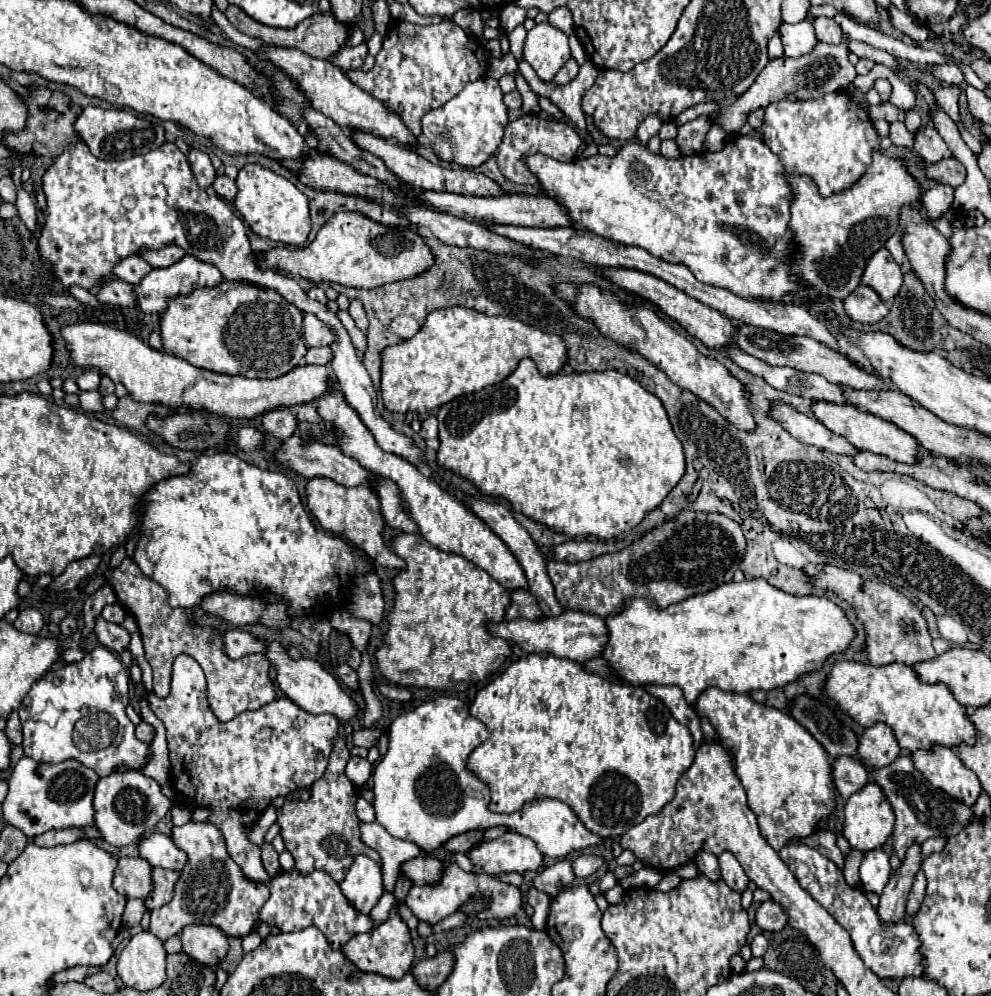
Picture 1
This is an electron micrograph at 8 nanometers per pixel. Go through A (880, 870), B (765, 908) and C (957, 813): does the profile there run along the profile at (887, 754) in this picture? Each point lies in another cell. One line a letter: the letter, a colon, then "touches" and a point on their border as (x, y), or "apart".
A: apart
B: apart
C: touches (886, 765)

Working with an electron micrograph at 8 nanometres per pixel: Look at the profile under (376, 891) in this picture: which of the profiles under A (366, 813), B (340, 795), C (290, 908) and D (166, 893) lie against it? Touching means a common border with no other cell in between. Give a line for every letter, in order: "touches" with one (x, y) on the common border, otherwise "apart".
A: apart
B: touches (352, 861)
C: touches (349, 901)
D: apart

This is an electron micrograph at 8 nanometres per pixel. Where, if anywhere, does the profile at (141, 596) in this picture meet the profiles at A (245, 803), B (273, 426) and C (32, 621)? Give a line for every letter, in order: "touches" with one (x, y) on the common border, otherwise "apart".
A: touches (237, 714)
B: apart
C: apart

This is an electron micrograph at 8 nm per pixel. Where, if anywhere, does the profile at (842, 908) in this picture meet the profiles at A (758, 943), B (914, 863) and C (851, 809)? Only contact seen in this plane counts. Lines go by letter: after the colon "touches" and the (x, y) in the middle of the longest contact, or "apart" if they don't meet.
A: apart
B: touches (885, 922)
C: apart

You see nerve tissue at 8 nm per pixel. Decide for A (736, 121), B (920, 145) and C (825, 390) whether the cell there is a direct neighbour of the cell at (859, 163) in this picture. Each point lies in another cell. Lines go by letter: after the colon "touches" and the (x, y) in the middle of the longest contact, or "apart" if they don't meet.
A: touches (802, 99)
B: apart
C: apart

